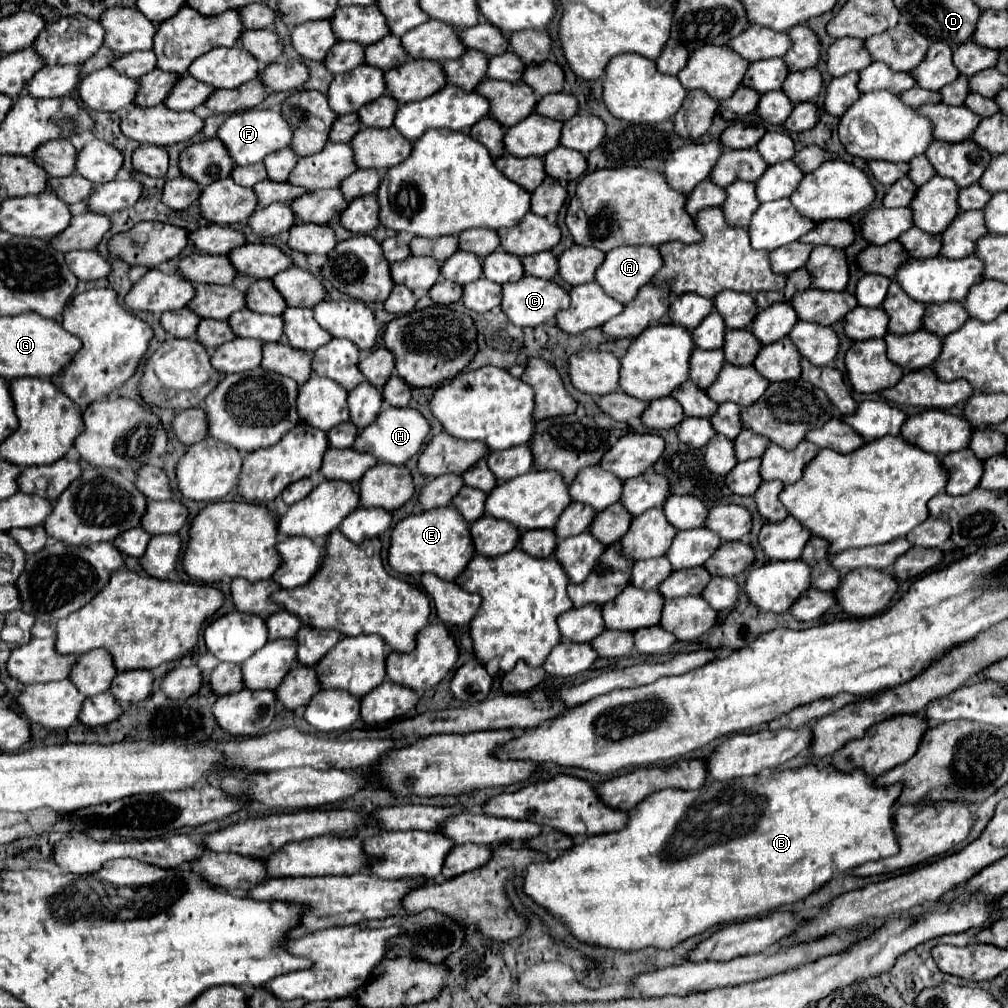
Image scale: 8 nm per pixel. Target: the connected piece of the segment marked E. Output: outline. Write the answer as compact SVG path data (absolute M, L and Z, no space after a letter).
M447 505L443 509L423 511L421 515L409 515L403 521L399 521L391 535L387 561L391 569L401 575L435 573L441 579L455 581L473 557L475 557L475 547L469 525L453 505Z

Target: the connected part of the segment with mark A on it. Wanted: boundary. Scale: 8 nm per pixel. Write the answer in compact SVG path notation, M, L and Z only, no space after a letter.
M639 245L639 247L617 247L613 251L607 253L603 265L597 269L595 281L599 281L599 285L605 289L607 295L611 295L613 299L617 299L619 303L629 303L631 299L635 299L637 291L651 283L653 275L663 267L663 259L659 253L659 247L651 247L651 245Z

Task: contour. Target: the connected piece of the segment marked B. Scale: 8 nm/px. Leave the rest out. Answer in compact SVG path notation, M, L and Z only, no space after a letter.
M805 765L799 769L785 769L785 771L771 771L767 775L755 775L755 777L743 777L743 779L733 779L727 783L709 783L707 787L701 787L697 791L679 791L679 789L663 789L655 791L655 795L649 795L635 807L635 811L629 811L627 825L621 831L613 833L601 833L601 835L591 835L585 837L581 843L575 843L571 849L567 849L561 857L553 861L535 861L527 867L525 879L523 879L523 893L533 899L537 905L547 909L577 941L587 943L587 945L597 945L597 947L609 947L609 949L619 949L625 953L631 951L643 951L647 947L655 949L671 949L685 941L687 937L699 935L719 923L733 923L735 919L751 919L759 917L761 913L775 911L783 905L791 905L795 901L805 899L813 891L821 889L825 883L831 881L833 873L837 871L849 871L861 863L867 861L877 861L889 855L895 855L899 851L899 843L895 833L891 831L891 811L895 807L895 801L901 793L899 785L883 787L877 789L871 785L871 777L863 775L863 771L851 771L851 773L841 773L831 767L825 767L823 771L815 769L815 765Z

